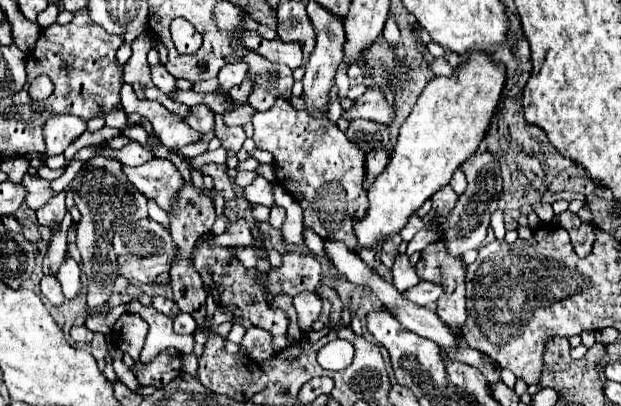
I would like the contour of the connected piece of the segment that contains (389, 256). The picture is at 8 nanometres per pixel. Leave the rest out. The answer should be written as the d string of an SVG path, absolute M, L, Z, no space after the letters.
M400 235L390 237L390 241L384 241L384 245L382 245L382 249L380 249L380 261L382 261L386 267L392 267L392 265L394 265L394 257L398 255L400 243L402 243L402 237L400 237Z

